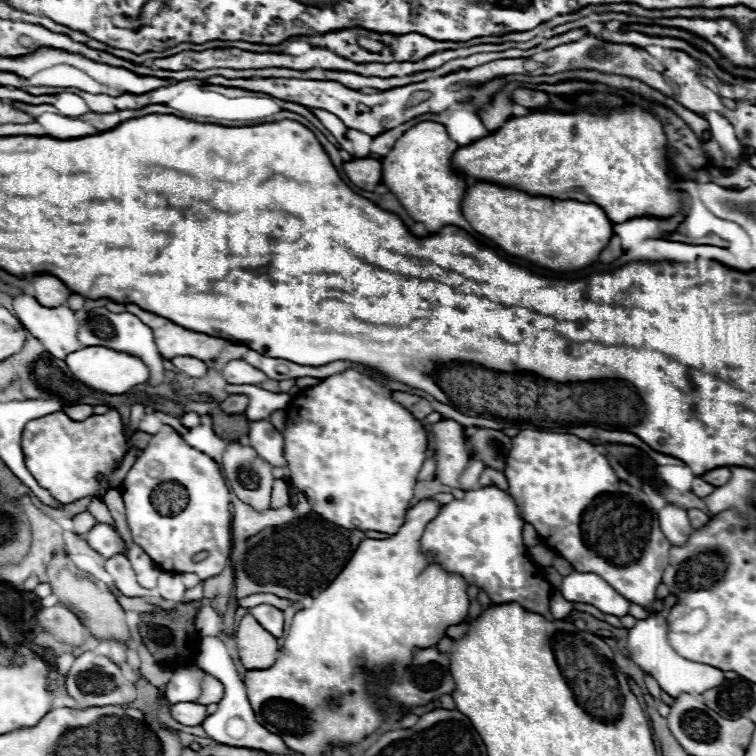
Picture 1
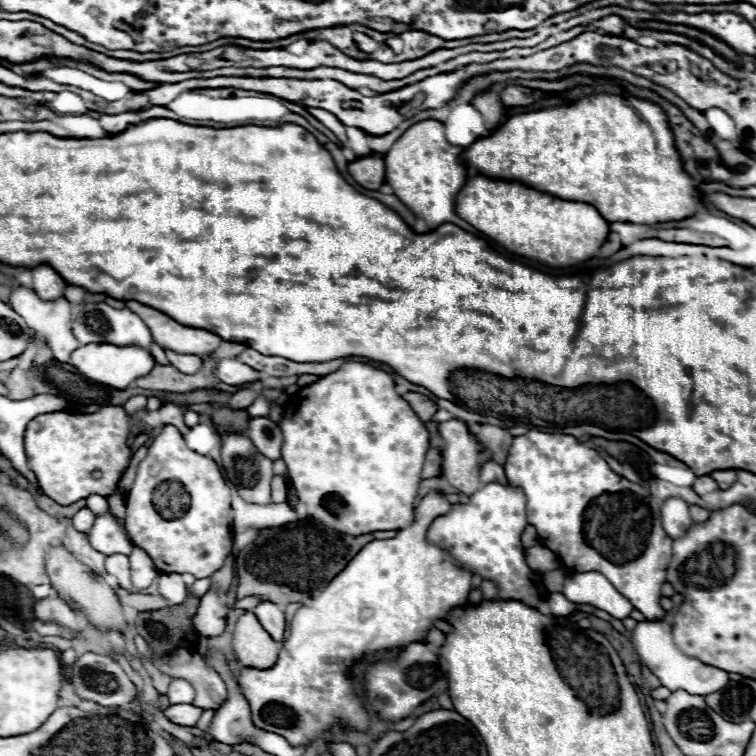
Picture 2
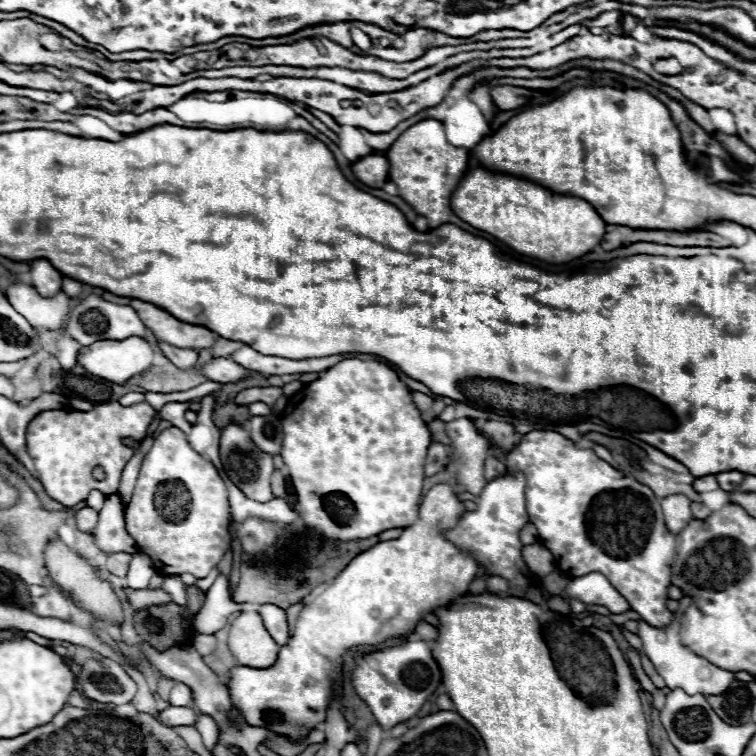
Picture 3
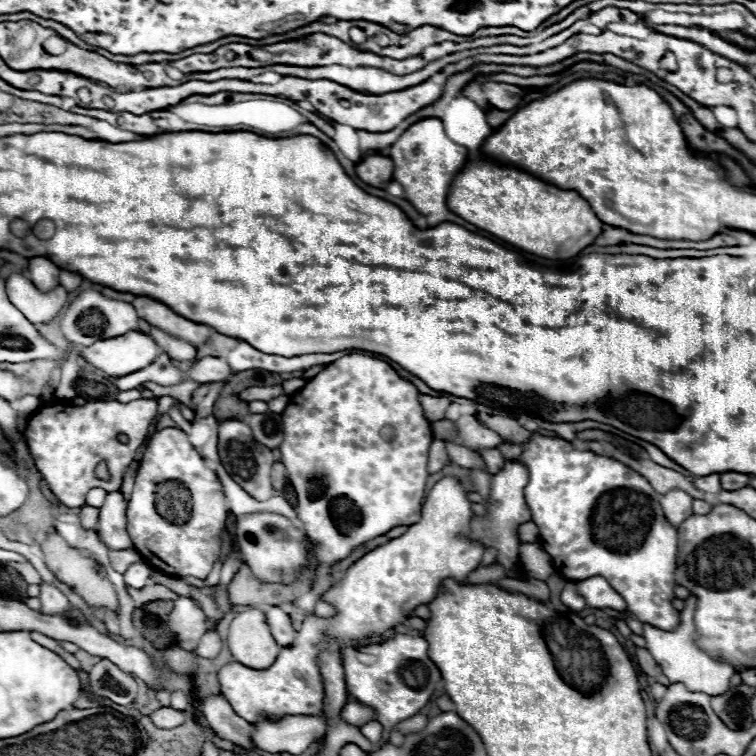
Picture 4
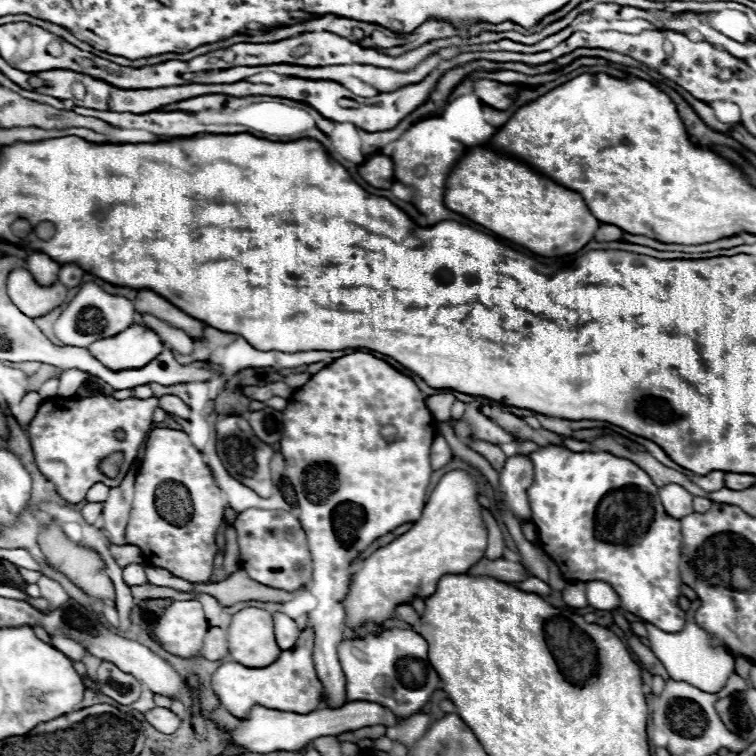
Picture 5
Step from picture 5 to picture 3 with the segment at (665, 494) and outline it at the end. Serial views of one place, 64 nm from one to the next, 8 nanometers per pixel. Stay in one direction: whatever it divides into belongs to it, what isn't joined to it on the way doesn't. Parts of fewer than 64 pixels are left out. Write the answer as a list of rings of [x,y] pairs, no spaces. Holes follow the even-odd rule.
[[[682,494],[666,496],[660,502],[668,530],[672,530],[672,534],[680,534],[680,530],[684,530],[684,526],[688,526],[688,522],[692,520],[692,512],[690,512],[692,502]]]

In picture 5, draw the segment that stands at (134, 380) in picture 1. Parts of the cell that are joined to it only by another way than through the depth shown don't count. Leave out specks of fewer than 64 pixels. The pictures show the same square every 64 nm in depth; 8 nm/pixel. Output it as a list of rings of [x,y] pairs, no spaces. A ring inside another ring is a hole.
[[[132,324],[112,338],[96,340],[88,350],[110,370],[136,370],[152,362],[164,350],[164,344],[146,326]]]

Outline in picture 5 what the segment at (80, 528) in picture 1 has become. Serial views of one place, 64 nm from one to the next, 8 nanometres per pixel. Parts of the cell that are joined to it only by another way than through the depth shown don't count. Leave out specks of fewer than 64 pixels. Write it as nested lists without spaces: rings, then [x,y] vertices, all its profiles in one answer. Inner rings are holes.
[[[88,502],[88,504],[84,504],[84,508],[82,508],[82,516],[84,516],[84,520],[86,520],[88,524],[98,524],[98,522],[100,522],[100,514],[102,514],[102,504],[92,504],[92,502]]]

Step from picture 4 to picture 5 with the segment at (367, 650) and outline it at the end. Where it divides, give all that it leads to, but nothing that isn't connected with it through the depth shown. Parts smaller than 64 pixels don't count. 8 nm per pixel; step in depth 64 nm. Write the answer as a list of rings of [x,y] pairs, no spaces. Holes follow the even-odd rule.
[[[382,630],[364,640],[344,640],[338,658],[346,674],[346,700],[374,702],[388,708],[396,718],[416,714],[438,688],[438,674],[428,662],[428,644],[414,630]]]

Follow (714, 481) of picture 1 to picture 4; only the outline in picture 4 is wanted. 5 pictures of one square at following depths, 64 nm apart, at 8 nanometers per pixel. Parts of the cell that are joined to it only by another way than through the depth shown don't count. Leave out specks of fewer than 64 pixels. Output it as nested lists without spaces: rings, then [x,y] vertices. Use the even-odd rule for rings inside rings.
[[[724,472],[720,474],[720,482],[722,482],[722,490],[740,490],[748,484],[750,476],[748,474],[738,474],[738,472]]]

